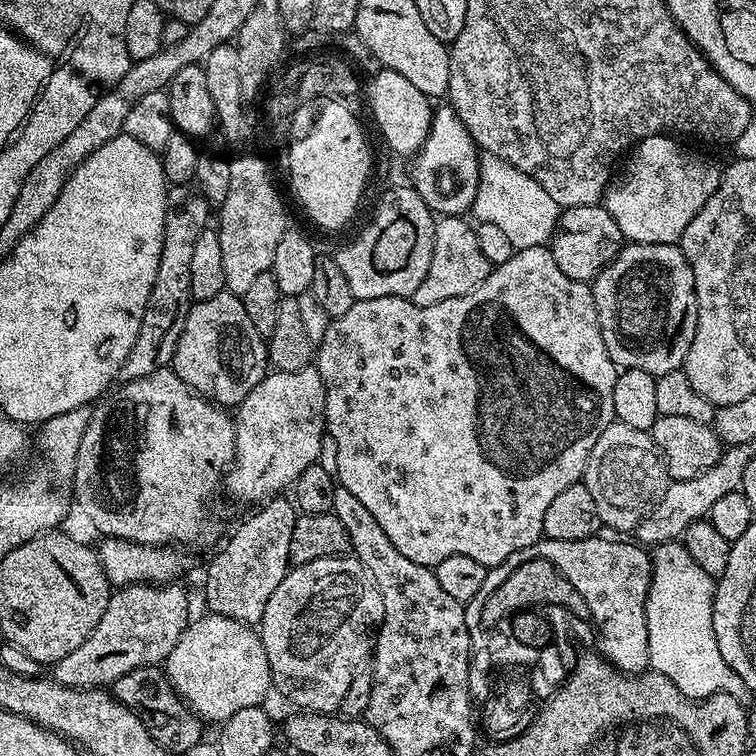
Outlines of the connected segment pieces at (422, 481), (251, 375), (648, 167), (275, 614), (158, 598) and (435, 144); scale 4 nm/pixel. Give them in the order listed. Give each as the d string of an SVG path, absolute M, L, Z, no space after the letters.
M542 244L515 249L512 257L506 262L495 265L473 292L468 292L465 296L458 298L446 298L446 302L438 302L434 306L418 306L411 298L403 296L357 299L354 306L350 306L350 310L346 310L346 314L329 319L326 338L322 338L322 342L314 352L314 366L318 370L326 390L324 427L331 447L332 444L336 447L334 475L339 487L350 490L350 494L354 494L354 498L358 498L358 502L362 502L362 506L366 506L366 510L370 510L370 514L374 514L374 522L378 522L378 526L382 526L386 538L390 538L390 542L394 542L394 550L398 550L398 554L410 558L410 562L418 562L431 569L435 569L438 562L451 556L474 558L474 562L482 562L485 568L490 569L506 562L506 558L510 558L510 554L514 554L518 550L526 550L531 544L538 543L544 534L542 518L546 518L546 509L549 508L550 502L554 502L554 497L562 494L562 490L566 490L566 486L574 486L583 481L586 462L590 458L590 450L594 450L594 442L598 442L598 438L602 438L602 430L606 430L606 426L614 423L614 382L618 375L618 366L610 358L610 354L606 350L606 342L602 342L602 330L598 322L598 310L594 306L592 289L585 281L566 278L566 274L562 274L562 270L558 270L558 262L554 262L551 247Z
M225 290L214 298L193 303L170 367L205 400L232 410L269 371L268 345L265 337L254 330L250 318L246 318L243 299Z
M672 134L651 136L640 141L623 161L624 169L621 172L619 169L618 175L604 191L602 207L614 222L618 222L618 230L622 230L625 241L676 244L686 226L690 226L694 214L698 214L698 210L706 206L710 194L718 190L721 169L703 160L698 153L683 148L679 142Z
M345 554L331 556L330 558L318 558L314 562L306 562L305 564L289 567L286 578L282 578L282 582L278 582L278 590L274 590L274 594L270 594L270 602L266 602L266 610L262 614L258 625L260 641L266 650L266 658L270 662L273 689L277 693L280 691L290 703L297 704L295 706L297 709L309 712L323 712L325 714L335 713L339 709L342 698L346 698L346 690L350 686L350 678L354 678L356 671L369 659L370 653L374 648L374 637L383 620L382 594L376 588L376 583L372 581L372 577L360 565L360 561L355 556Z
M179 583L167 584L128 584L125 588L116 588L110 602L106 606L106 614L90 630L90 638L78 646L71 654L66 654L57 664L51 665L51 679L57 680L67 688L102 688L107 689L115 680L122 678L122 674L130 674L130 670L151 668L165 663L174 650L182 630L190 622L188 616L188 596L179 588Z
M451 106L437 107L432 113L432 129L414 157L411 187L437 217L464 216L471 209L480 185L478 145Z

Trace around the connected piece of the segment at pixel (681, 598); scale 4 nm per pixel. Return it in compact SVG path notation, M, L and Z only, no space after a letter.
M671 540L651 549L652 577L646 598L648 662L651 671L662 674L678 686L689 700L704 700L719 692L743 697L742 678L734 674L718 650L714 638L714 594L716 580L694 562L683 543Z

